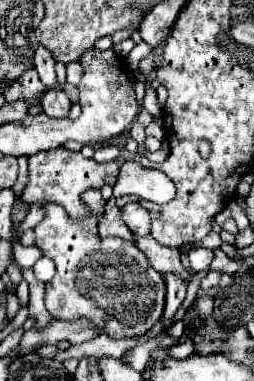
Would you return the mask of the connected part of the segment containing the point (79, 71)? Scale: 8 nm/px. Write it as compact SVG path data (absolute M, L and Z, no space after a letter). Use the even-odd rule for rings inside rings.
M76 61L76 63L70 63L70 65L66 65L66 69L68 69L68 83L72 83L72 85L78 85L78 83L80 83L80 79L82 79L82 75L84 75L84 69L82 69L82 65Z

